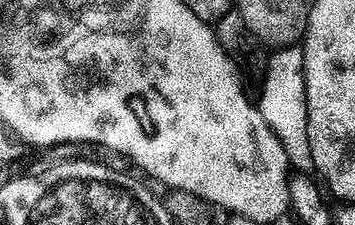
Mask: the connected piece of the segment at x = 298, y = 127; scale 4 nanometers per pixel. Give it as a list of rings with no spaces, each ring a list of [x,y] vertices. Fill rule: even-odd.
[[[300,45],[283,46],[268,55],[261,82],[261,99],[255,105],[263,120],[275,132],[289,158],[290,167],[301,172],[313,170],[311,140],[307,132],[307,104],[305,103],[305,77],[303,76],[303,49]]]

